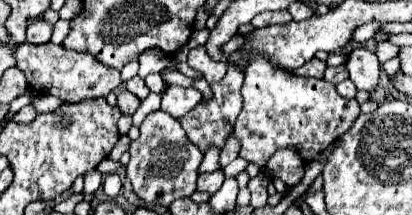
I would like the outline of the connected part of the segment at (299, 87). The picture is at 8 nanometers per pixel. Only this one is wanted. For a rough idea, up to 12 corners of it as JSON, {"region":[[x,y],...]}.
{"region":[[245,65],[239,155],[303,161],[361,113],[325,79]]}

